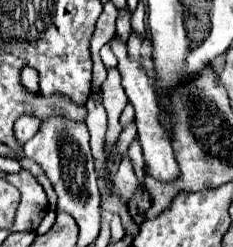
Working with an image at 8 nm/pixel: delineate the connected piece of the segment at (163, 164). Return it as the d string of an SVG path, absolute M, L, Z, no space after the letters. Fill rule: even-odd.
M118 39L112 43L112 51L114 55L118 57L118 71L122 75L122 87L128 95L128 101L134 105L136 109L136 125L138 125L138 137L140 137L140 143L142 143L142 151L144 151L144 161L146 161L146 167L150 171L150 175L158 181L172 181L178 177L178 165L176 165L176 159L174 159L174 153L172 153L172 147L170 147L170 139L166 137L166 133L162 133L162 125L158 121L158 113L160 113L160 107L158 107L158 101L156 101L156 93L150 85L150 79L144 71L144 67L140 63L134 63L126 57L126 45L120 43Z

